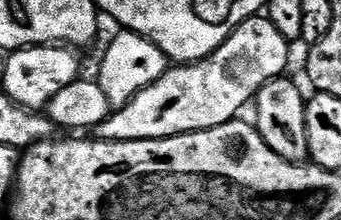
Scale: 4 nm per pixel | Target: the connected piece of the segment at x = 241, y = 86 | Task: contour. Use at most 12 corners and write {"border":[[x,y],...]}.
{"border":[[245,19],[95,129],[147,141],[238,118],[289,67],[290,40]]}

